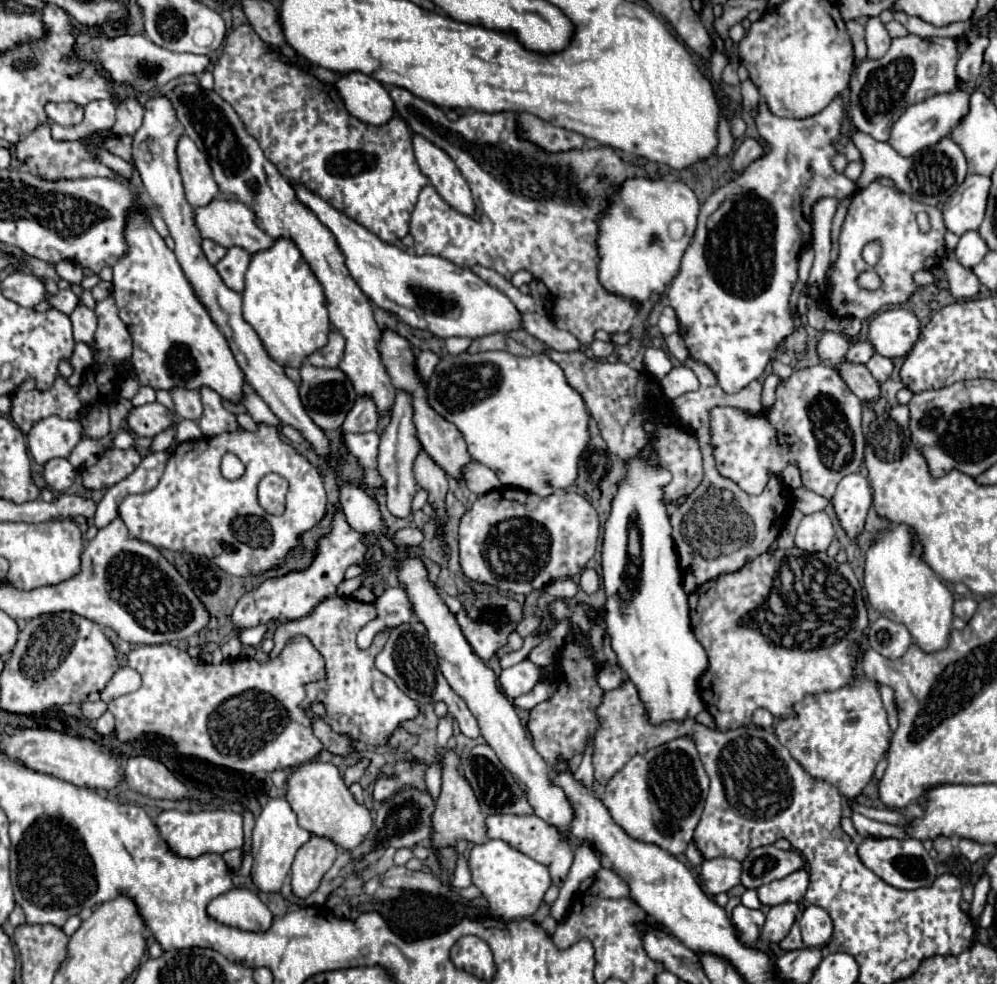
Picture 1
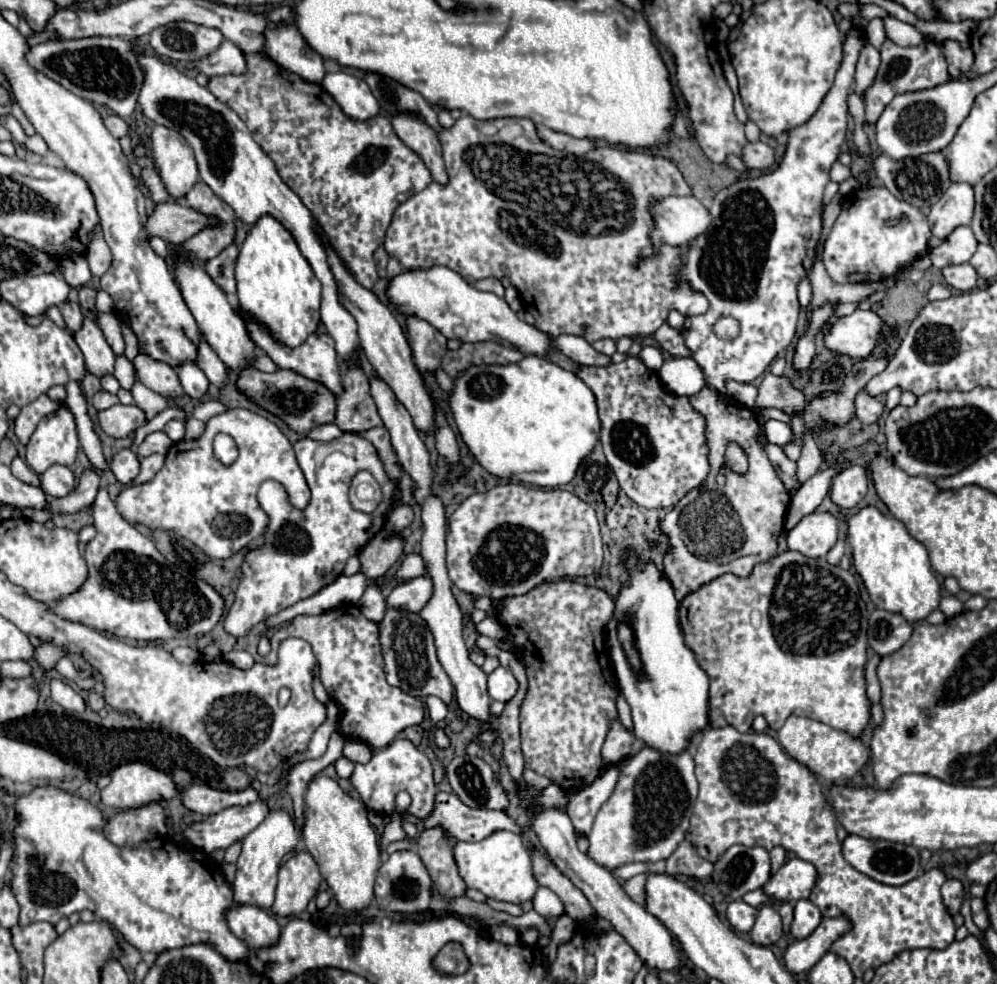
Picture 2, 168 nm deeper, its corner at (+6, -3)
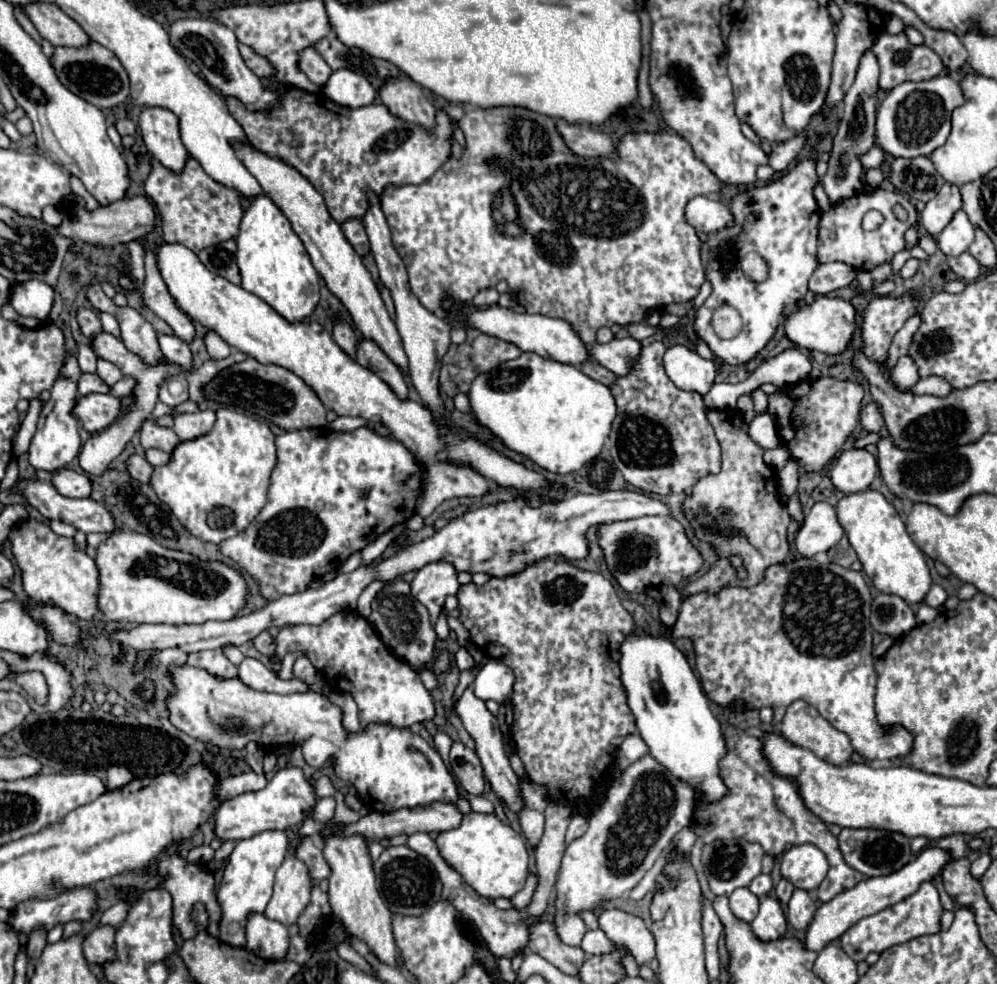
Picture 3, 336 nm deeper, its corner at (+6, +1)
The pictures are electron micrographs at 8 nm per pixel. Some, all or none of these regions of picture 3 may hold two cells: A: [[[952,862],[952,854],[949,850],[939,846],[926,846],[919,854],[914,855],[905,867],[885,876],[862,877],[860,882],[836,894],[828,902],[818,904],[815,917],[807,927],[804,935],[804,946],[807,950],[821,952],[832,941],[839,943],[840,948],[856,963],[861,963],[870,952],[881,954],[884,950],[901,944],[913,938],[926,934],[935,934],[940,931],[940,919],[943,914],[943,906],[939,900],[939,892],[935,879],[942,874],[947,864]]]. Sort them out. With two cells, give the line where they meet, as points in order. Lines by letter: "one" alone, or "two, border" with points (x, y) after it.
A: two, border (934, 882), (931, 880), (925, 881), (910, 895), (863, 917), (837, 940)

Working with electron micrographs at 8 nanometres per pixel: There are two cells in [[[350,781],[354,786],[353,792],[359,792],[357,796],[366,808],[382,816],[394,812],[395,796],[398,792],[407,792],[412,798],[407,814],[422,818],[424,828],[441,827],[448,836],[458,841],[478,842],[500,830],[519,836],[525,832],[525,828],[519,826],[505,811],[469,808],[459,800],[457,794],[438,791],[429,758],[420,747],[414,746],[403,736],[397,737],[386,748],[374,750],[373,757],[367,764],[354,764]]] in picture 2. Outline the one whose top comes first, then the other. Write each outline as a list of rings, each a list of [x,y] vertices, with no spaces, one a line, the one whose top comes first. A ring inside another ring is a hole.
[[[397,737],[386,748],[373,751],[373,757],[367,764],[354,764],[353,775],[350,781],[354,786],[355,794],[361,799],[368,810],[383,815],[391,815],[395,810],[395,796],[405,791],[410,794],[412,802],[406,811],[407,814],[425,819],[432,813],[434,800],[438,789],[433,779],[432,765],[420,747],[414,746],[405,737]]]
[[[445,791],[436,792],[432,813],[423,819],[423,827],[441,827],[451,838],[464,842],[478,842],[500,830],[510,831],[519,836],[525,832],[525,828],[519,826],[507,812],[486,810],[483,808],[469,808],[469,806],[459,800],[457,794],[448,794]]]

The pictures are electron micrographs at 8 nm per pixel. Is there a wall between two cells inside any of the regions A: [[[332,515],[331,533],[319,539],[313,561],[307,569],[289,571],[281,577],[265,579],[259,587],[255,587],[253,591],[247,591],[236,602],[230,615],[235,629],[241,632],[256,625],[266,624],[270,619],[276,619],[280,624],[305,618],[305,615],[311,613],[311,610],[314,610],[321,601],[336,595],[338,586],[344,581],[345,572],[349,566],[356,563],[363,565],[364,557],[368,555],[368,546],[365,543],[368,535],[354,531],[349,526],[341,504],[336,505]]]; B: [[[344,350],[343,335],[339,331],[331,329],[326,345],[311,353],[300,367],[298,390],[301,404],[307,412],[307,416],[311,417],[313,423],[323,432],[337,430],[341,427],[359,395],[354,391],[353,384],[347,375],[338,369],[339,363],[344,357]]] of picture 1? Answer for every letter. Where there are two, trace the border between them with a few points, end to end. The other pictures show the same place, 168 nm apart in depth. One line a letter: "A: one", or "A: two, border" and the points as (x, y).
A: one
B: two, border (305, 362), (315, 366), (337, 368)

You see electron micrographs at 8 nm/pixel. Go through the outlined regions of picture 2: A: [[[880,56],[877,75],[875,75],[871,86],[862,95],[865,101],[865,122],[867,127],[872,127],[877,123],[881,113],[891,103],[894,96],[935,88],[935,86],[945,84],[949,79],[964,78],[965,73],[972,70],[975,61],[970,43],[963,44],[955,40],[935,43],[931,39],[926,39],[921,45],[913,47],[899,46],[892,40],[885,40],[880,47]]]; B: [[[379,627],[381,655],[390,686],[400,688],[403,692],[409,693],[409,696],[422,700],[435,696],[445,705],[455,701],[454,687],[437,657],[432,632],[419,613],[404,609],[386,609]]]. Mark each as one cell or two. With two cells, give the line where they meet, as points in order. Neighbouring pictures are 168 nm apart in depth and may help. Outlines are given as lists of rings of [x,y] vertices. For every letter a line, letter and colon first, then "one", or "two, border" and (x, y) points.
A: two, border (940, 43), (940, 51), (945, 59), (950, 78)
B: one

